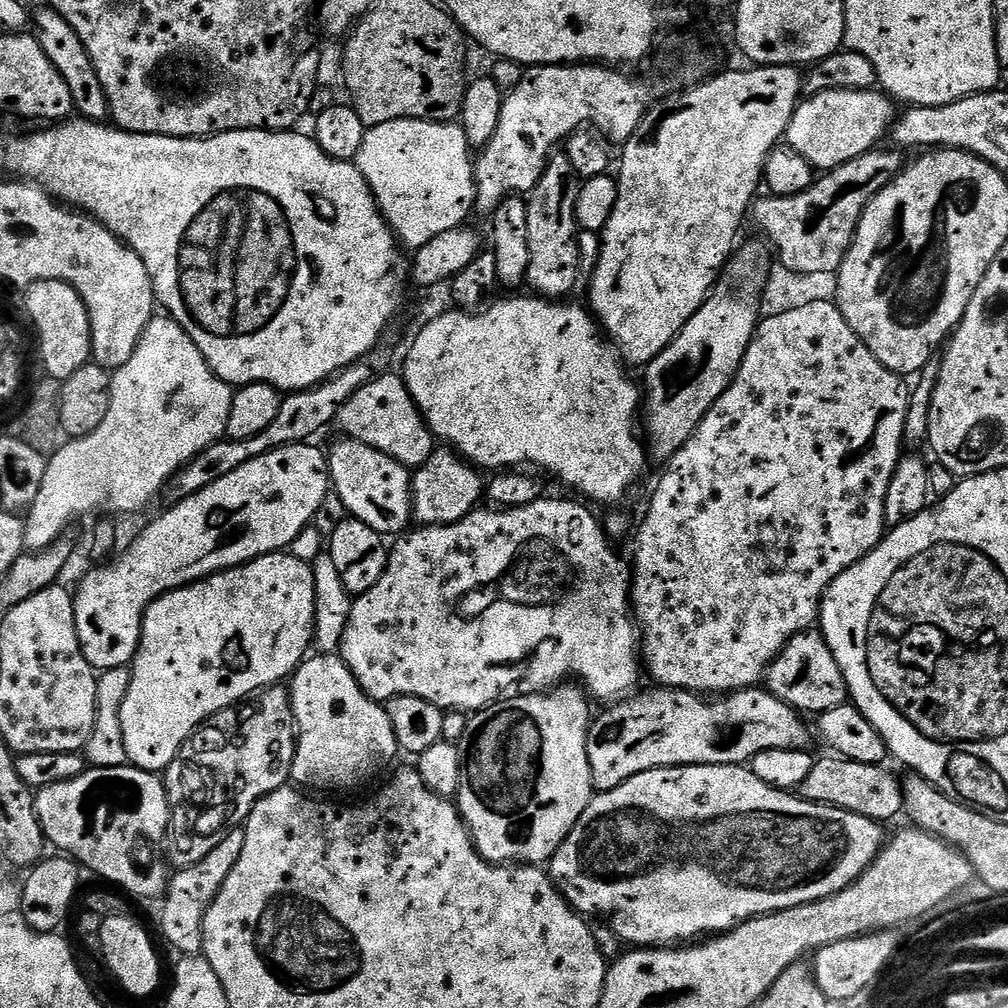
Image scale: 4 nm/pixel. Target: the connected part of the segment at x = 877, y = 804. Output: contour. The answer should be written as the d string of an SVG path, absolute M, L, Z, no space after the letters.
M828 754L825 760L817 759L812 765L806 782L798 789L801 800L813 800L815 804L830 804L877 822L892 820L904 810L904 786L901 777L887 772L887 767L878 764L863 764Z

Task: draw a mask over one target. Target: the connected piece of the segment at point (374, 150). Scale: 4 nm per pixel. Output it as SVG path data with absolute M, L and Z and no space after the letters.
M443 120L382 122L382 126L374 126L365 131L362 150L358 150L354 163L366 178L380 213L384 215L384 221L396 233L397 241L405 249L415 250L426 246L430 238L438 238L438 234L446 230L461 227L467 221L464 219L473 215L476 206L474 156L459 123Z

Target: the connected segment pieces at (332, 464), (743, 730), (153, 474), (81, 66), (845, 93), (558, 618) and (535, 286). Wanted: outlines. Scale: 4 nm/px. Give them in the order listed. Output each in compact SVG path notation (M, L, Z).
M340 438L332 452L330 448L327 458L331 487L342 498L345 509L355 519L366 522L366 526L381 534L400 534L409 527L413 519L412 476L409 469L394 458L362 442L347 438Z
M760 686L712 699L701 698L683 688L661 687L656 691L660 692L629 695L605 707L608 709L591 721L588 757L596 792L614 790L634 778L634 774L655 768L684 768L687 764L747 765L762 750L807 749L814 740L809 725L808 728L804 725L805 717Z
M167 314L153 315L134 350L134 354L130 358L130 362L126 362L121 368L115 369L111 373L111 377L110 410L106 410L106 418L103 420L102 426L98 426L98 430L94 430L85 436L69 439L68 443L61 446L57 452L51 453L46 466L46 478L42 478L42 490L38 490L38 498L34 498L31 508L27 509L26 512L25 549L49 548L53 542L69 531L68 527L75 520L80 520L83 516L90 515L91 512L94 512L93 514L119 514L118 512L142 511L159 492L161 495L162 490L167 489L168 481L172 479L172 475L178 469L184 467L185 464L189 464L202 450L206 450L210 445L217 444L218 441L225 439L228 430L228 419L230 418L230 406L232 405L233 385L228 384L214 374L214 370L208 365L206 358L202 358L202 350L198 350L198 346L190 338L190 334L186 334L186 330L182 330L180 323L172 319L171 316Z
M41 6L37 12L35 9L34 28L35 24L36 40L42 46L46 58L50 58L50 62L58 70L58 74L62 74L62 82L66 82L66 90L70 90L73 109L85 120L107 121L110 109L106 90L102 88L102 82L98 82L98 70L94 70L94 62L90 54L86 54L86 46L82 46L82 38L74 34L70 22L66 22L62 14L58 14L53 8L47 6Z
M826 90L797 104L786 144L802 154L813 168L831 170L873 151L879 145L876 143L889 135L897 115L897 105L883 91Z
M541 498L535 500L533 504L527 504L521 508L506 508L503 510L488 510L492 512L483 512L483 510L477 510L471 512L466 518L462 518L456 524L430 524L427 526L417 527L417 532L408 530L399 537L400 540L395 545L391 545L388 553L388 565L386 570L382 574L382 578L378 578L378 582L374 582L374 586L370 586L370 590L366 590L360 596L355 597L352 601L352 609L350 610L349 620L346 622L345 634L341 638L338 655L340 659L346 662L346 666L354 674L354 678L358 682L358 686L362 686L364 693L371 698L371 700L379 700L381 702L387 702L395 698L395 696L413 696L414 698L426 698L427 700L433 699L434 693L432 693L432 684L444 684L444 700L442 704L445 709L453 712L462 712L465 714L475 714L482 708L487 708L489 704L495 704L497 700L507 696L531 696L533 692L546 692L549 691L564 680L568 675L573 672L574 675L580 676L579 683L583 685L585 689L593 697L597 696L600 700L608 700L604 702L612 702L617 698L627 697L629 694L637 691L636 683L640 680L640 672L642 676L642 660L636 657L636 648L638 652L638 624L634 619L634 609L630 603L630 568L627 563L623 564L622 561L616 557L616 552L611 548L610 537L607 532L604 531L601 521L596 521L596 516L591 512L591 507L585 506L583 503L575 504L572 500L547 500L547 498Z
M556 154L549 159L542 178L527 193L530 266L526 284L541 298L559 301L571 297L568 295L576 288L580 276L580 244L575 240L578 236L576 203L581 183L567 155Z

